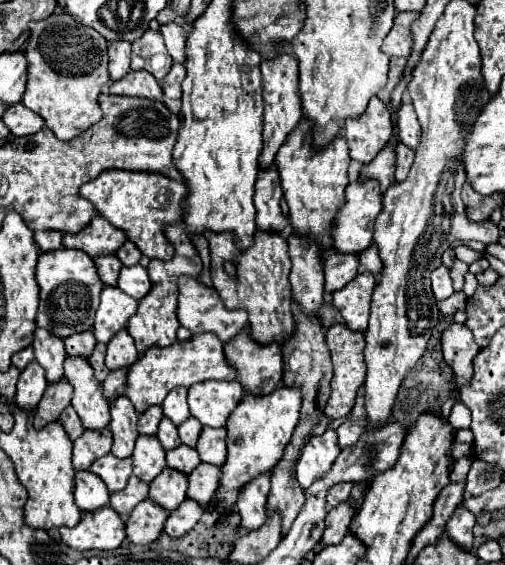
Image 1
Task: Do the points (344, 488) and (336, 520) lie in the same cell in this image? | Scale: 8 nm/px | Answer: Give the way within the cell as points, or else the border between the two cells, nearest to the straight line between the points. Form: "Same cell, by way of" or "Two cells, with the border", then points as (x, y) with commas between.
Two cells, with the border (329, 509), (338, 507), (339, 503), (349, 500)

